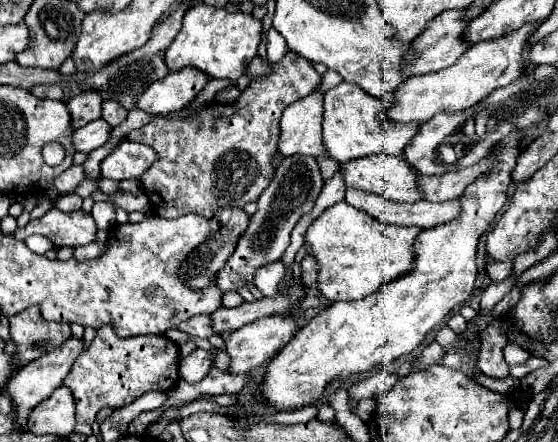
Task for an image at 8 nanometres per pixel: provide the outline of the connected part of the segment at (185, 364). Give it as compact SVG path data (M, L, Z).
M197 348L195 352L191 352L189 356L181 358L179 362L179 376L189 382L189 384L195 384L195 382L201 382L207 372L209 372L209 366L213 364L213 358L207 350L201 350Z

